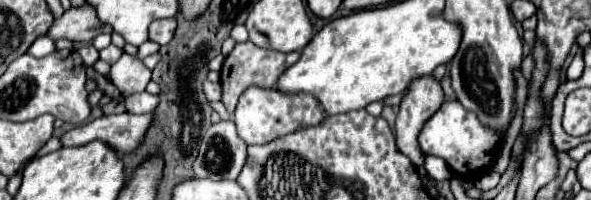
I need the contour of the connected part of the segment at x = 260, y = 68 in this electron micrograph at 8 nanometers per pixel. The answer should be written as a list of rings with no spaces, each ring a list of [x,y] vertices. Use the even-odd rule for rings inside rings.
[[[242,42],[236,44],[236,48],[230,52],[230,56],[224,60],[222,72],[220,72],[220,82],[222,82],[222,102],[228,110],[228,114],[234,114],[234,108],[238,104],[238,98],[242,96],[242,92],[250,86],[264,86],[264,88],[272,88],[276,78],[288,68],[292,66],[296,60],[300,58],[298,52],[290,52],[290,54],[282,54],[282,52],[274,52],[274,50],[266,50],[260,46],[254,46],[252,42]]]

